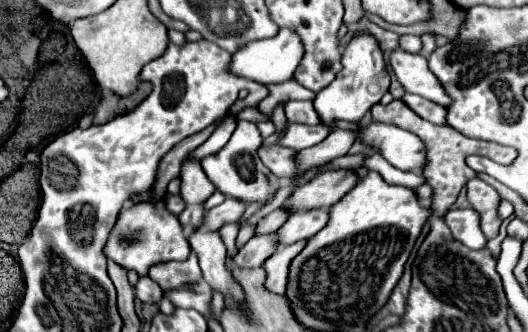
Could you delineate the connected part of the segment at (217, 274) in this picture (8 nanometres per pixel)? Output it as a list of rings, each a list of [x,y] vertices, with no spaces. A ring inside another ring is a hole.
[[[196,230],[188,236],[192,250],[198,254],[198,264],[202,268],[202,278],[212,292],[224,296],[224,308],[236,310],[244,316],[250,314],[246,306],[246,296],[242,286],[234,280],[232,272],[226,268],[226,246],[218,232]]]

